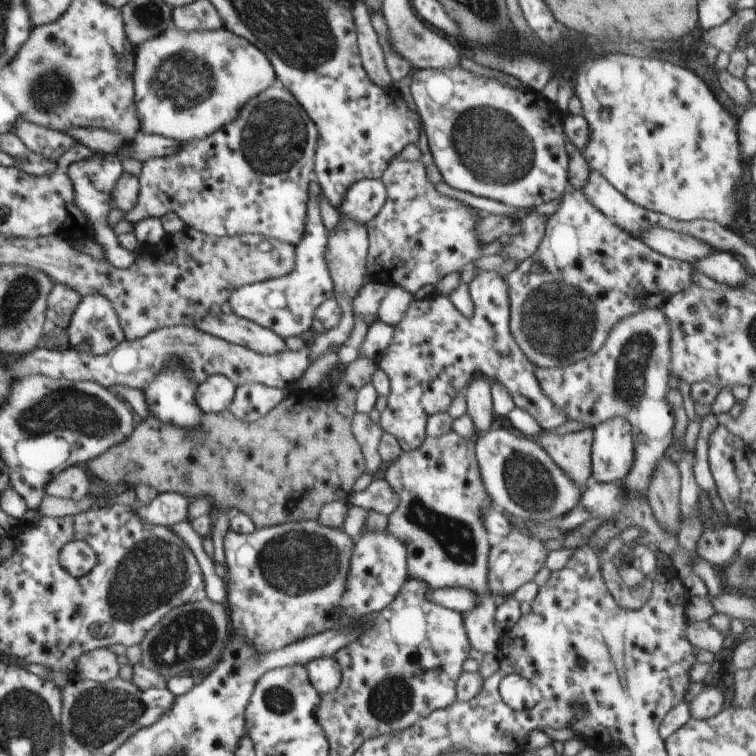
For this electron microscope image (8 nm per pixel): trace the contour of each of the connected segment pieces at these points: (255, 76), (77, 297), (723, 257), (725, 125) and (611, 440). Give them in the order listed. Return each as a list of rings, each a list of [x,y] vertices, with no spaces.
[[[175,26],[167,28],[164,33],[154,36],[154,38],[150,38],[150,40],[136,46],[135,58],[135,69],[132,78],[135,88],[135,107],[138,111],[137,117],[141,124],[139,130],[147,135],[162,135],[169,139],[180,141],[181,143],[208,138],[208,136],[214,134],[217,130],[224,128],[231,121],[238,118],[241,108],[251,98],[257,97],[261,92],[264,92],[267,88],[270,88],[278,82],[269,58],[261,50],[258,50],[253,42],[248,42],[245,38],[239,37],[225,27],[220,27],[218,30],[206,29],[197,31],[180,30]]]
[[[54,282],[47,300],[47,318],[66,329],[81,301],[81,294],[69,286]]]
[[[714,251],[694,263],[696,263],[696,270],[720,284],[730,285],[731,288],[744,284],[750,274],[744,262],[729,252]]]
[[[610,54],[604,62],[587,60],[583,65],[579,64],[576,74],[576,96],[582,103],[582,116],[588,121],[591,137],[586,148],[582,151],[584,158],[589,164],[590,170],[597,170],[602,173],[614,188],[617,188],[625,197],[632,202],[642,206],[643,209],[665,214],[666,216],[681,221],[693,221],[694,219],[706,219],[716,221],[723,227],[729,226],[738,212],[736,204],[737,186],[742,186],[743,169],[741,156],[739,154],[739,138],[737,135],[737,120],[735,116],[724,108],[716,99],[714,93],[707,87],[706,82],[698,77],[692,69],[681,63],[677,58],[634,58],[626,54]]]
[[[622,417],[593,427],[591,448],[592,478],[597,483],[622,482],[634,460],[633,430]]]

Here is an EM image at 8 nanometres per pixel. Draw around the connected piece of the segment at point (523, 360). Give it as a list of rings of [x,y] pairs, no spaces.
[[[475,268],[474,271],[477,273],[477,276],[468,284],[469,293],[473,302],[473,313],[467,317],[464,316],[457,308],[452,304],[452,301],[446,295],[441,295],[436,293],[430,298],[416,299],[413,296],[409,299],[408,310],[405,312],[405,316],[402,317],[402,320],[394,327],[394,336],[390,346],[383,350],[379,355],[379,358],[376,360],[378,368],[382,369],[389,378],[389,385],[391,393],[387,396],[387,405],[386,408],[381,412],[380,417],[380,426],[385,432],[389,432],[392,436],[395,436],[400,443],[403,451],[410,452],[411,450],[417,449],[422,446],[422,443],[426,440],[427,432],[427,420],[429,416],[446,413],[454,396],[458,392],[464,394],[465,388],[470,384],[470,381],[479,375],[485,377],[490,386],[495,382],[499,382],[508,390],[510,396],[512,396],[514,404],[516,407],[525,410],[534,420],[541,426],[544,432],[554,431],[557,426],[564,424],[567,421],[566,415],[563,411],[557,407],[543,392],[538,382],[538,379],[535,375],[536,366],[533,362],[530,362],[526,355],[522,352],[522,349],[518,346],[518,343],[514,340],[513,334],[509,329],[509,318],[510,318],[510,299],[509,299],[509,288],[505,283],[504,278],[493,272],[486,272],[484,270]]]

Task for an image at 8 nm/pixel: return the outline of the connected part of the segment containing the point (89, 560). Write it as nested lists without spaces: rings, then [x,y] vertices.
[[[71,540],[60,552],[61,566],[72,577],[84,577],[97,563],[93,547],[83,540]]]

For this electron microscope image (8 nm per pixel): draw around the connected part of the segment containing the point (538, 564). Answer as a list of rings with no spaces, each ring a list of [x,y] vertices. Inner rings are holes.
[[[514,530],[510,535],[502,537],[502,541],[489,550],[487,583],[490,592],[498,600],[513,595],[523,584],[535,579],[536,573],[545,566],[548,554],[544,542],[534,536],[530,538]]]

